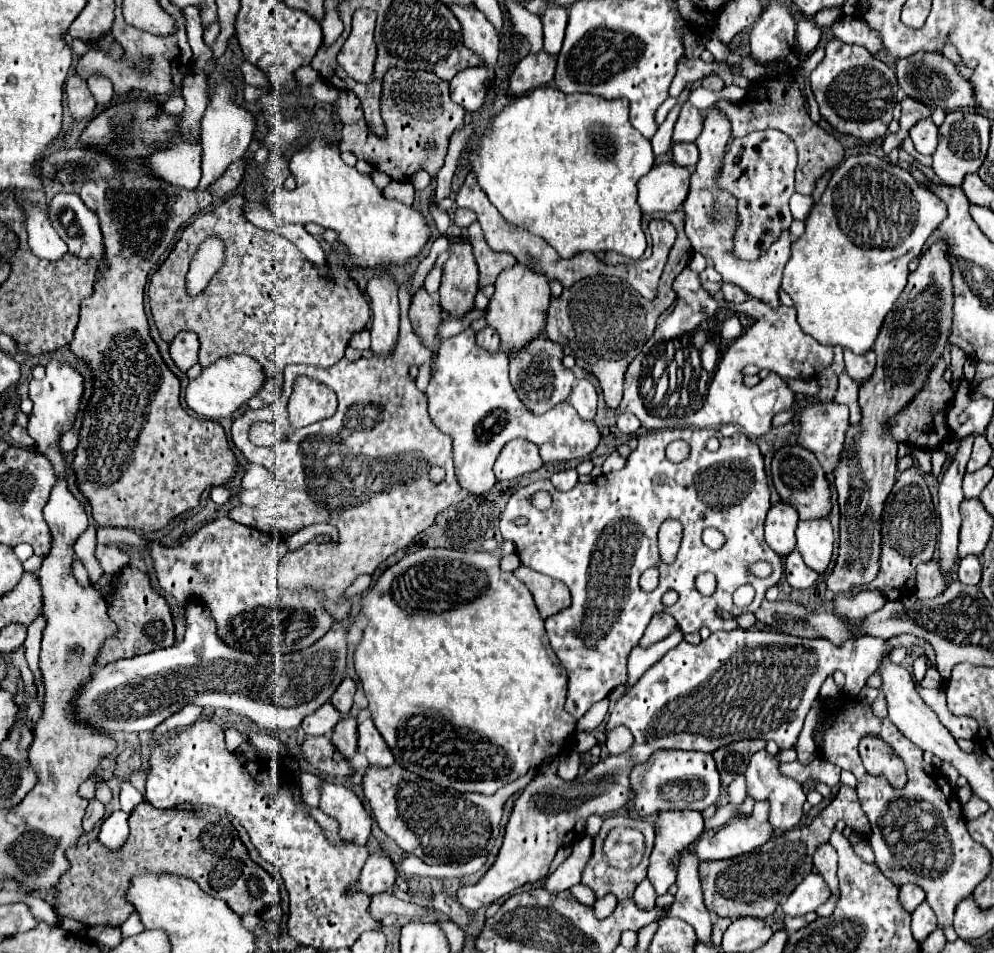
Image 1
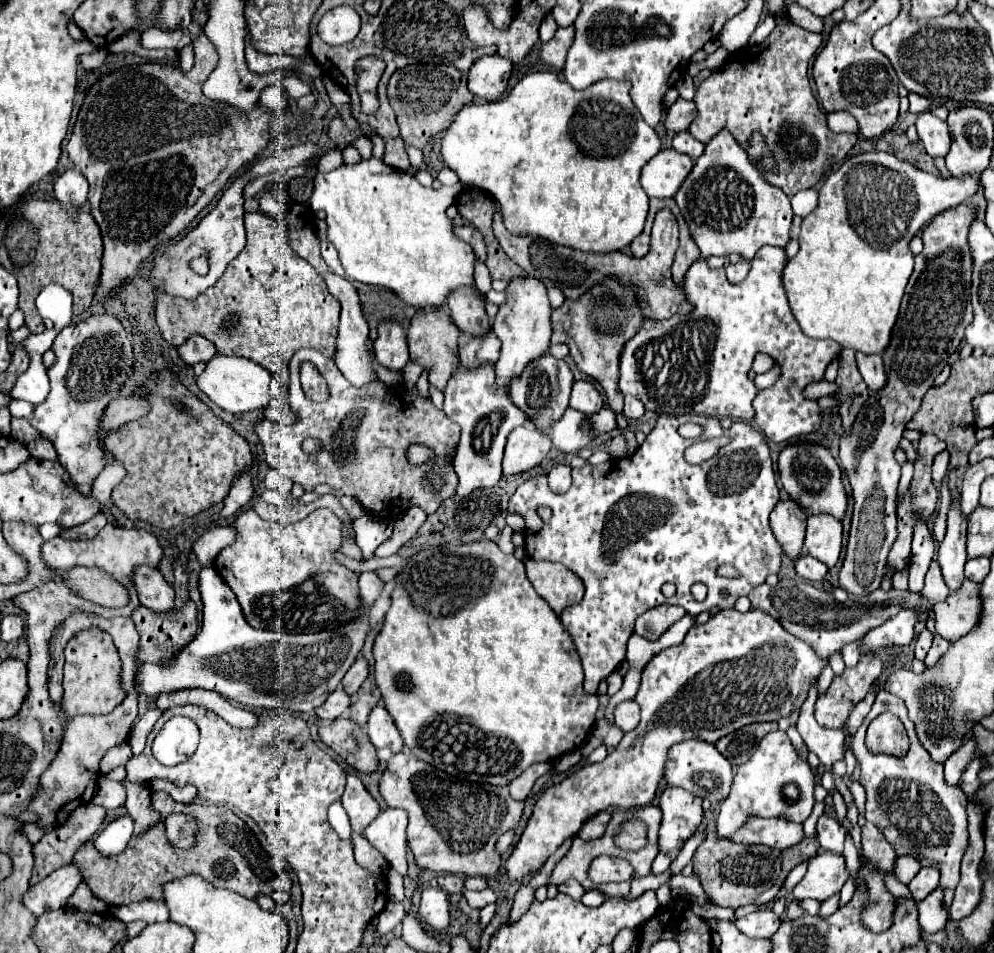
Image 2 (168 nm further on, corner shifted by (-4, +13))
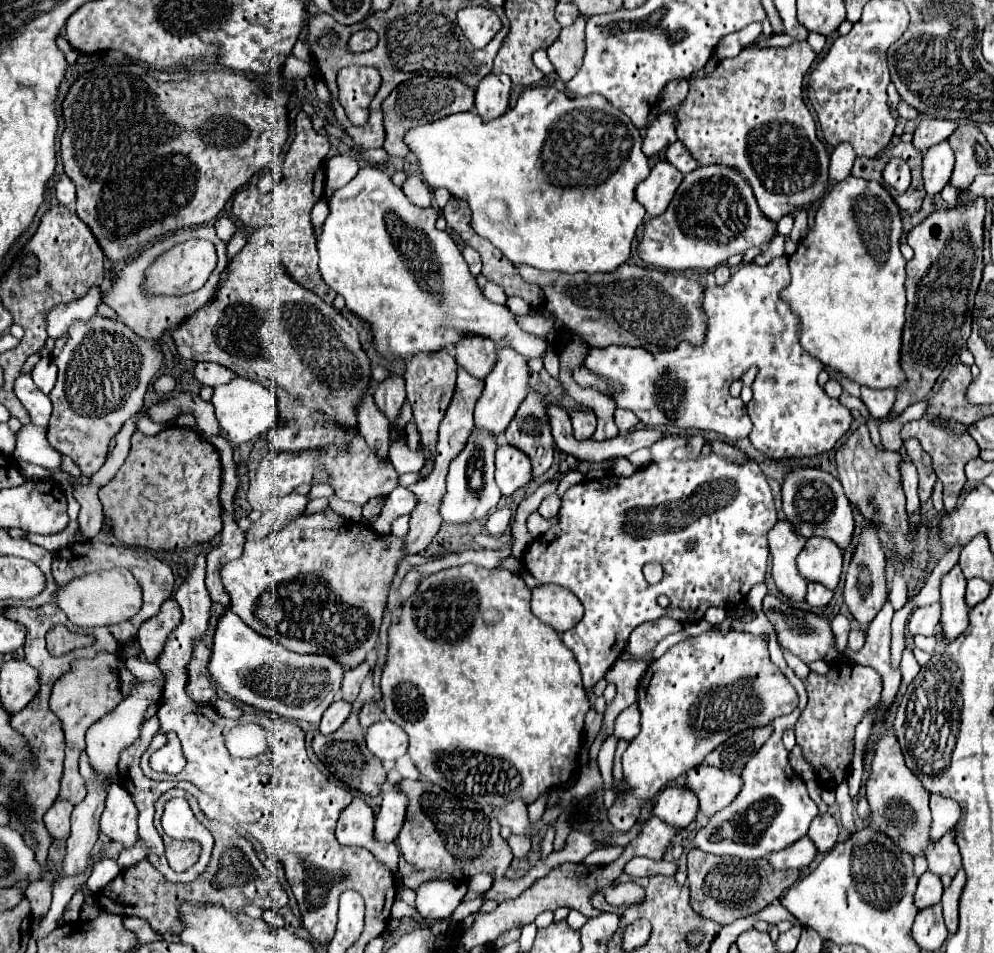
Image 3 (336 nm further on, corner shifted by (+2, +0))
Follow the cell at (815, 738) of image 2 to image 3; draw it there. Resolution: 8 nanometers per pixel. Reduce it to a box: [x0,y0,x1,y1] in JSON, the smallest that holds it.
[782,649,810,681]

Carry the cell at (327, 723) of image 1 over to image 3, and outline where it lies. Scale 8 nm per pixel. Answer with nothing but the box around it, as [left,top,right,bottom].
[320,701,352,735]

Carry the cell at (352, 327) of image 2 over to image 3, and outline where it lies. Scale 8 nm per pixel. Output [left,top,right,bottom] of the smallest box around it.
[358,387,390,461]

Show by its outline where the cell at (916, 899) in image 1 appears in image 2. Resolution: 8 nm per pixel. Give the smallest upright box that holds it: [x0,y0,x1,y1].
[908,866,938,902]

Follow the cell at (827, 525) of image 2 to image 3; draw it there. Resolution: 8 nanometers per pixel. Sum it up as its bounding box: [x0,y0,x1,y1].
[796,537,842,589]

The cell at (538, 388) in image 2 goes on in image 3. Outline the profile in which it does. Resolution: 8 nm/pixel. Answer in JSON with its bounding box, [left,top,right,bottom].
[504,393,554,479]

